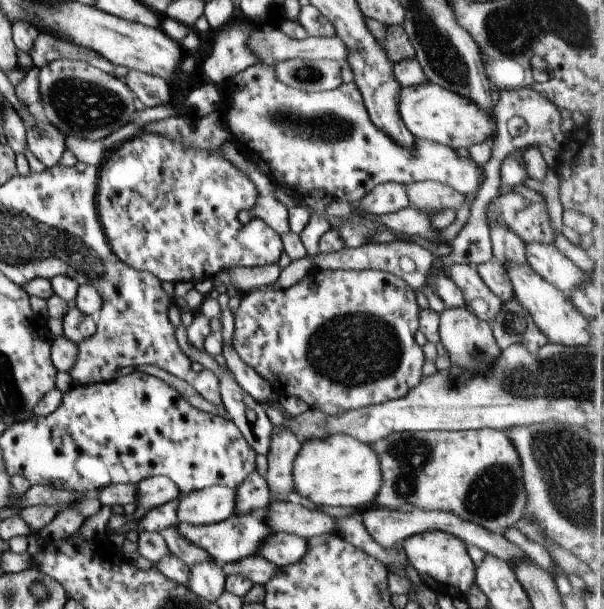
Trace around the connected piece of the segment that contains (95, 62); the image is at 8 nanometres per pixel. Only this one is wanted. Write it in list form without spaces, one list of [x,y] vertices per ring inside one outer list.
[[[40,33],[28,54],[38,68],[44,68],[46,64],[52,64],[57,60],[70,59],[76,62],[87,62],[102,72],[114,75],[114,65],[106,58],[102,58],[100,54],[83,46],[76,46],[76,44],[50,36],[50,34]]]

